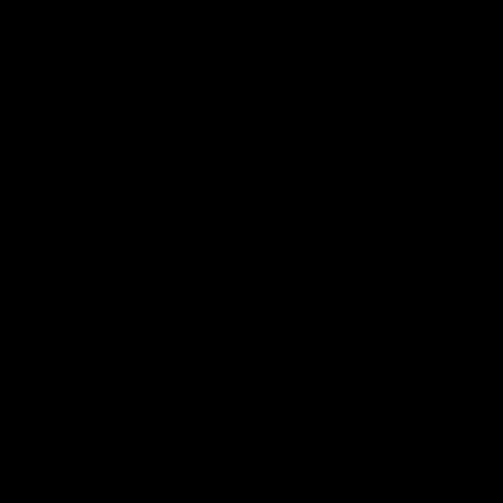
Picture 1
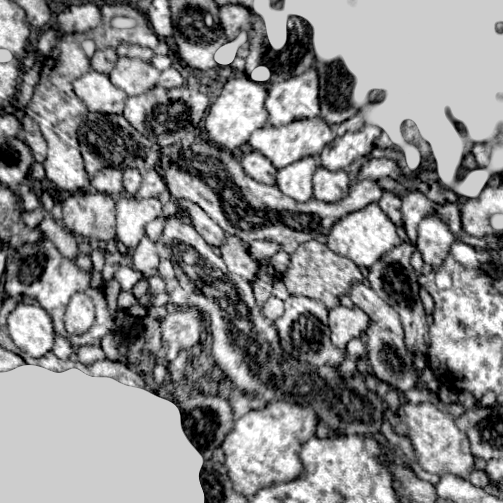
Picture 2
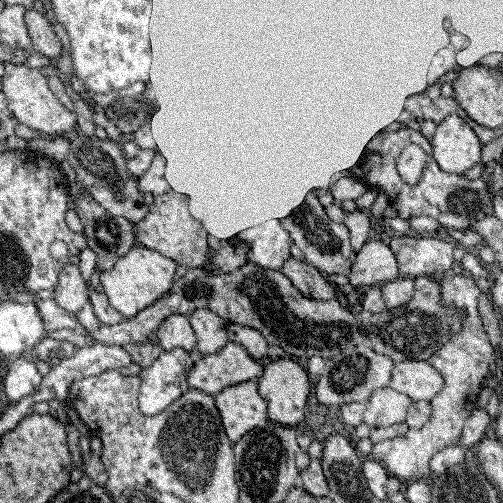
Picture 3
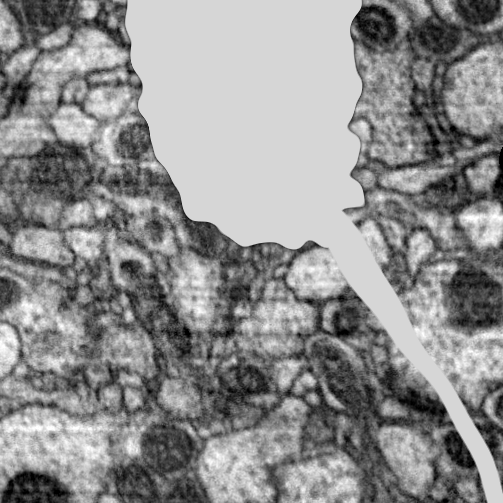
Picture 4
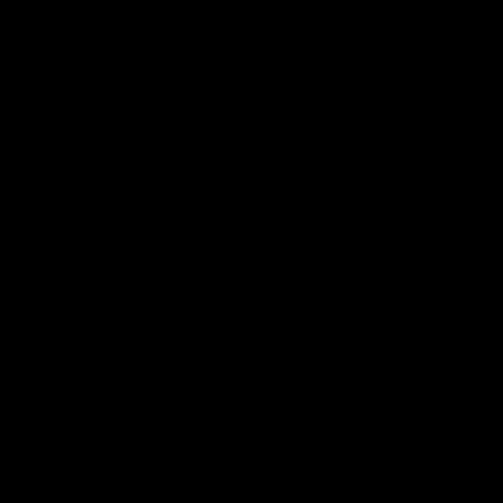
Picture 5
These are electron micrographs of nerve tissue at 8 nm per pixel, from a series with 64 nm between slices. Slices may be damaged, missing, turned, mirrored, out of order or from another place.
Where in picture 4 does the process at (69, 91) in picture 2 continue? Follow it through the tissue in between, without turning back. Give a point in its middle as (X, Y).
(28, 130)

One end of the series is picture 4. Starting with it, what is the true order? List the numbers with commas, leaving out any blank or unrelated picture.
4, 3, 2

